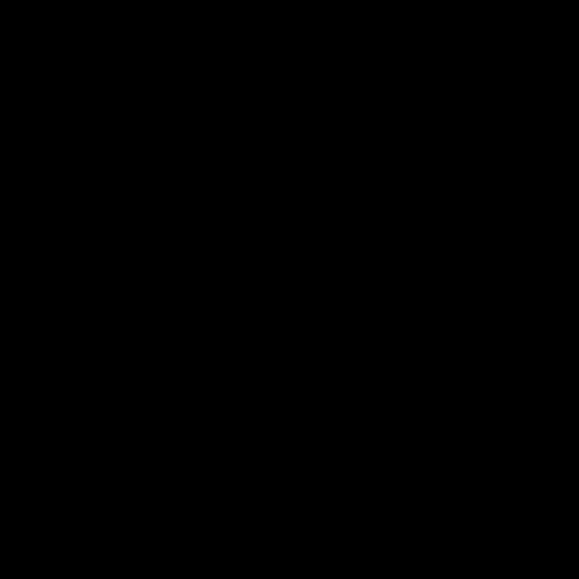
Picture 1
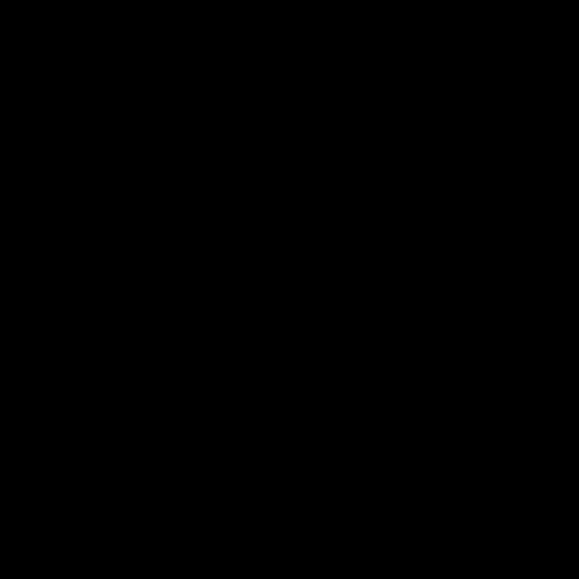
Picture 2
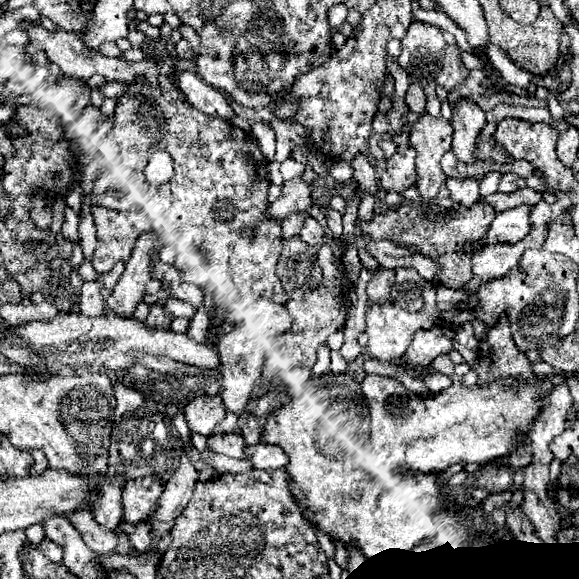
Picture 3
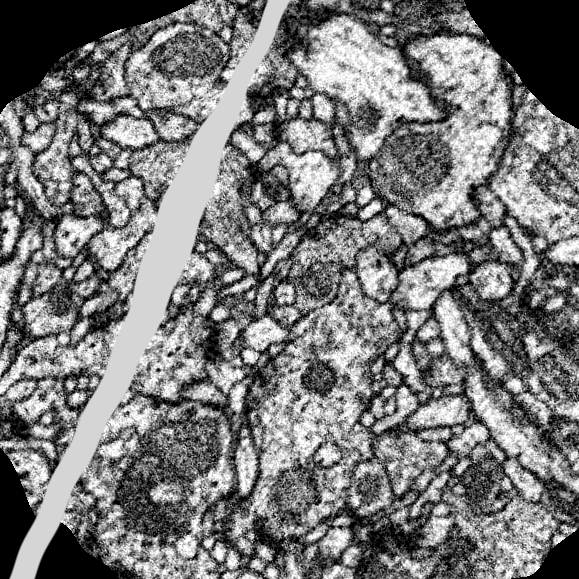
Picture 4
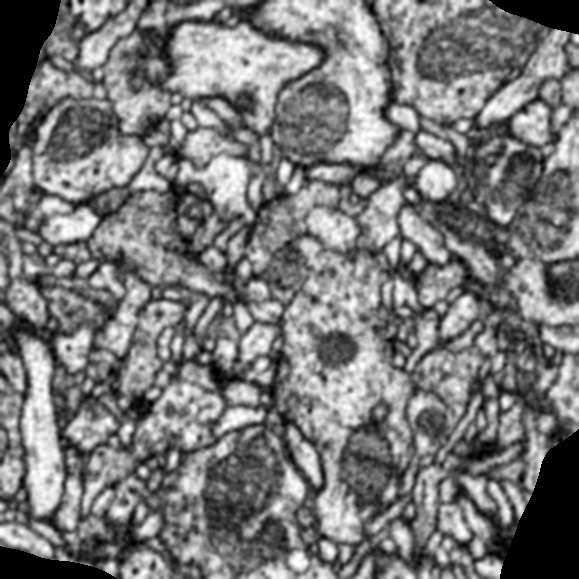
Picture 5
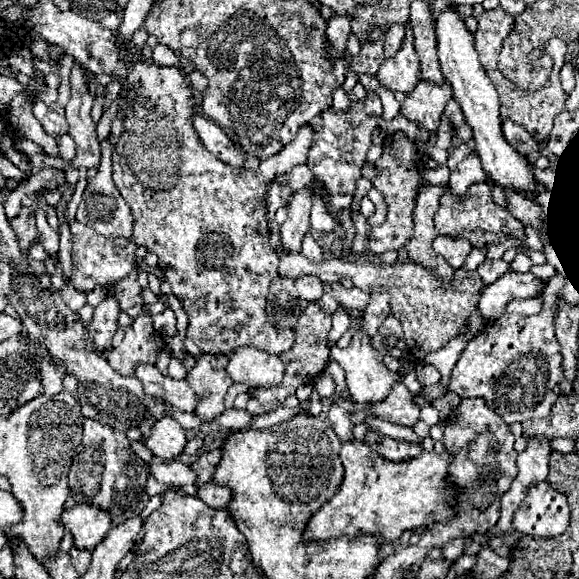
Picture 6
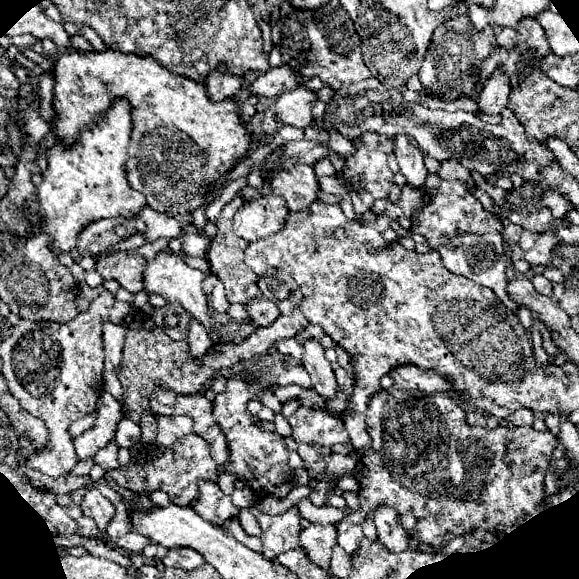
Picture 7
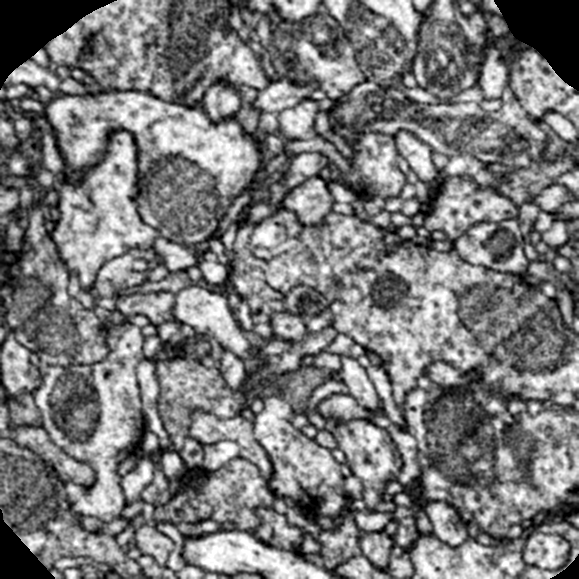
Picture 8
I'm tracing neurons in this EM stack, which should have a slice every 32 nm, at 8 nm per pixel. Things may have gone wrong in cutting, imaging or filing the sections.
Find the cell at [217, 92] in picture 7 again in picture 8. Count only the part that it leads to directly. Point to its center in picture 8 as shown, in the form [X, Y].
[221, 101]

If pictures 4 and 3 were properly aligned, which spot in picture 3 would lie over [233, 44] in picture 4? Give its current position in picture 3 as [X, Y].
[523, 358]

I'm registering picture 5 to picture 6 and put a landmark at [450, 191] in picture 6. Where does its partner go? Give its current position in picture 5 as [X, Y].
[93, 337]

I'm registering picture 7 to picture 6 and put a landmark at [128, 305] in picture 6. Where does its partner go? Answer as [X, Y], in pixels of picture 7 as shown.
[403, 194]

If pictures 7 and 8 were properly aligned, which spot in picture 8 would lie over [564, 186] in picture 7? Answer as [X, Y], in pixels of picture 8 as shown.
[574, 163]

